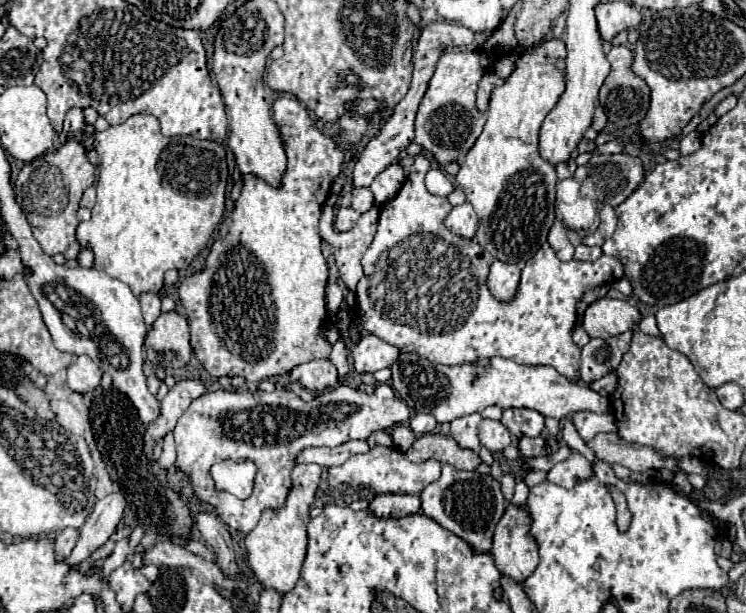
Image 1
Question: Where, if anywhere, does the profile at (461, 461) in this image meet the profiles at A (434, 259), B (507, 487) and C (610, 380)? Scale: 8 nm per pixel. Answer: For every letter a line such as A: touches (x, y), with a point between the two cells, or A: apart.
A: apart
B: apart
C: apart

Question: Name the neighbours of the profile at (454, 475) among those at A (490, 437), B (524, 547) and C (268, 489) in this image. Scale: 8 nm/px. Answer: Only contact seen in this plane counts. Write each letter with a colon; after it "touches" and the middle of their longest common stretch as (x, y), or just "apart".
A: apart
B: touches (495, 526)
C: apart

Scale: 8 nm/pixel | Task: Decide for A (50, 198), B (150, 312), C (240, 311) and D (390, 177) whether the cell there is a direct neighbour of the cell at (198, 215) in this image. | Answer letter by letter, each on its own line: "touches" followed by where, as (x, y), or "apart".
A: touches (96, 175)
B: touches (149, 291)
C: touches (216, 228)
D: apart

